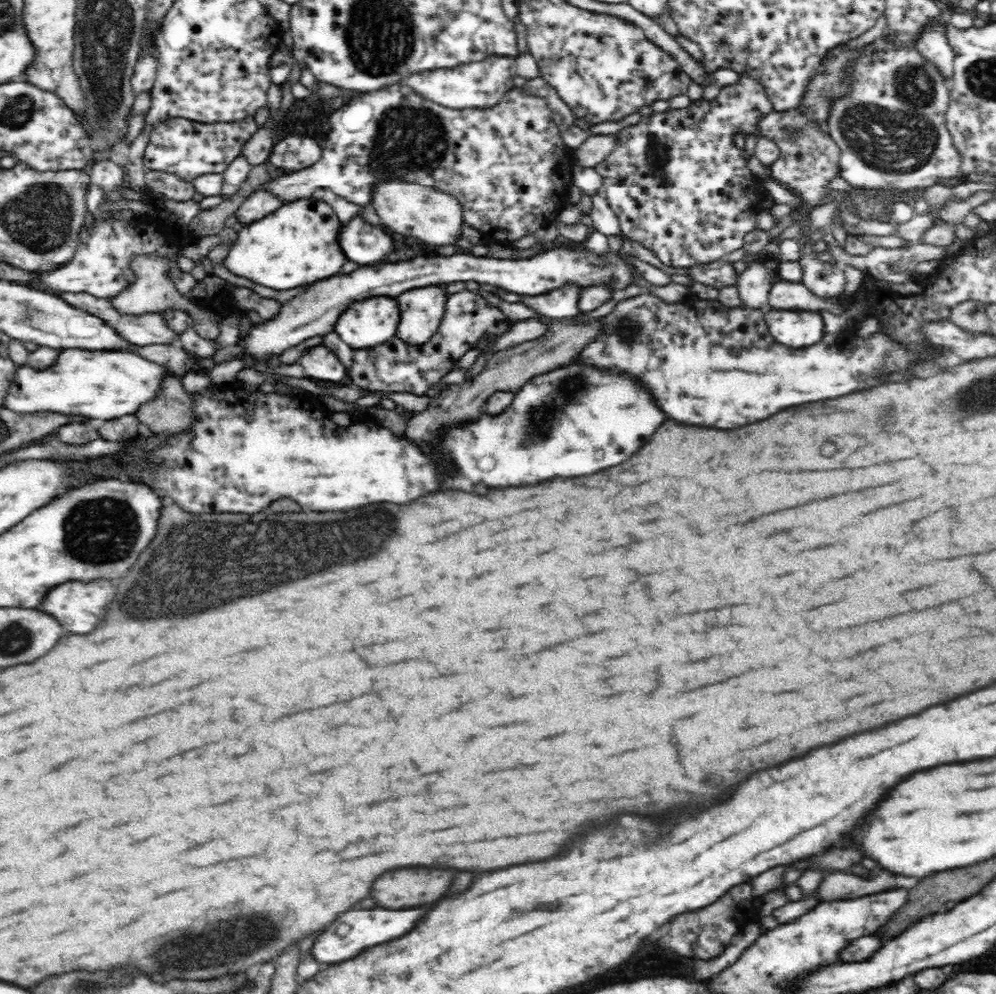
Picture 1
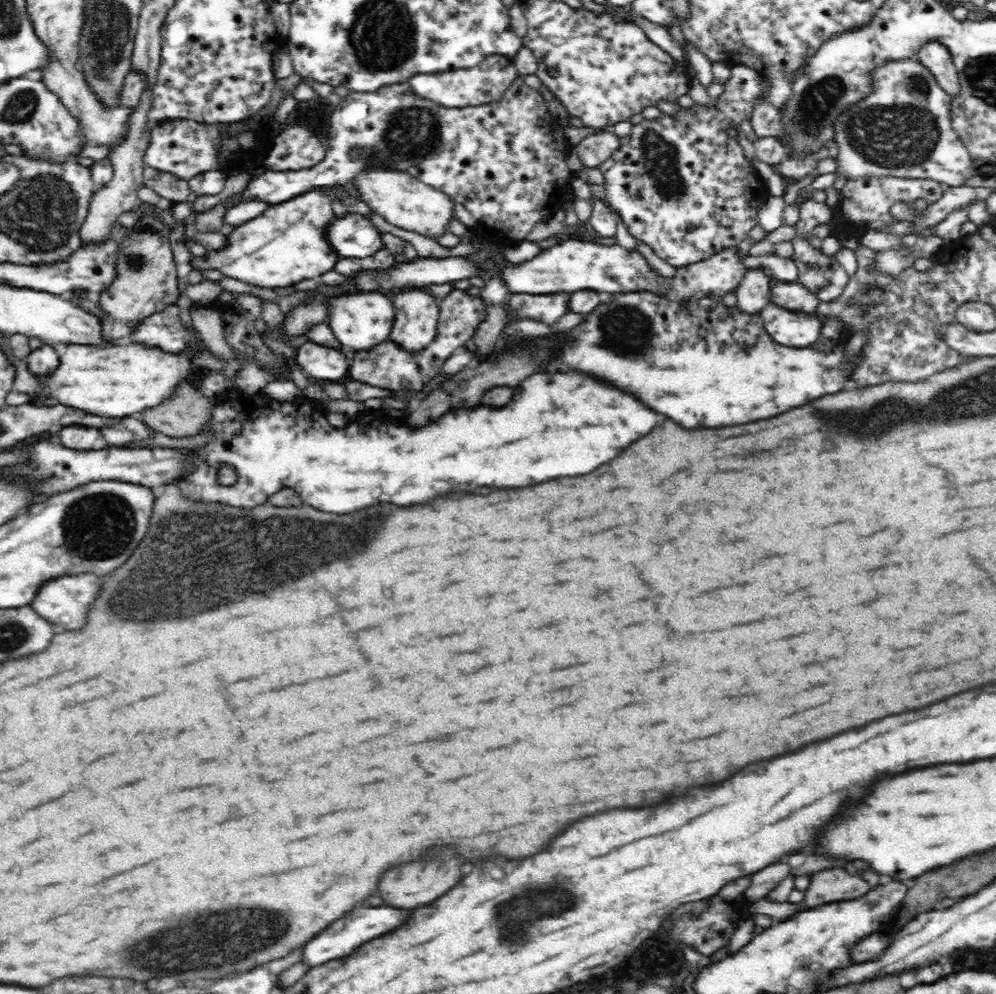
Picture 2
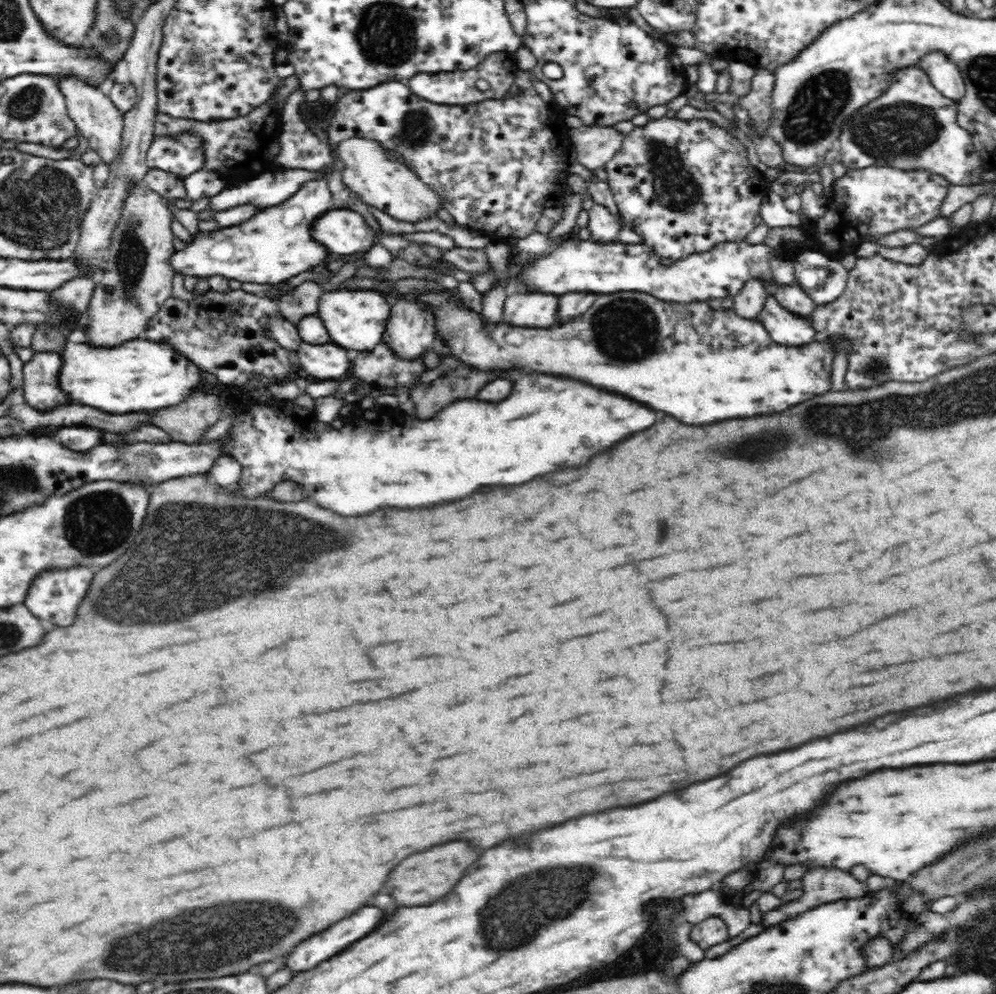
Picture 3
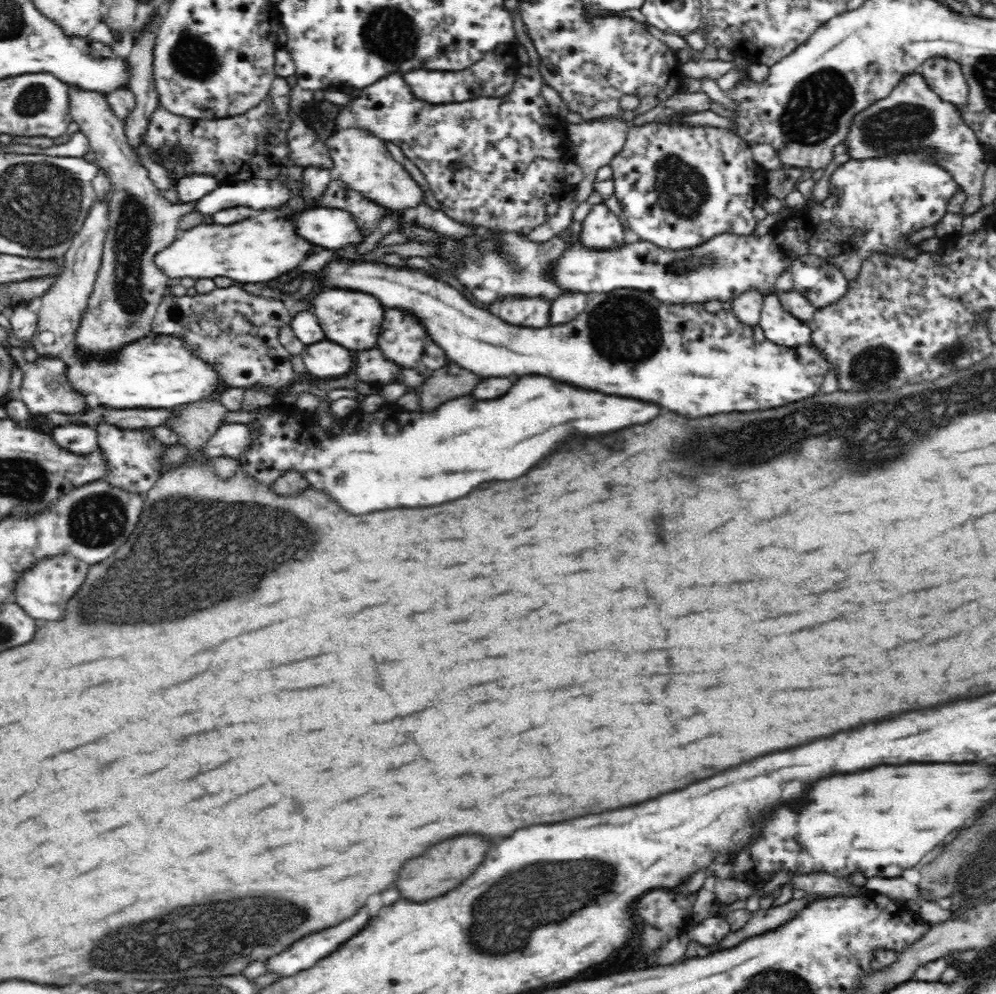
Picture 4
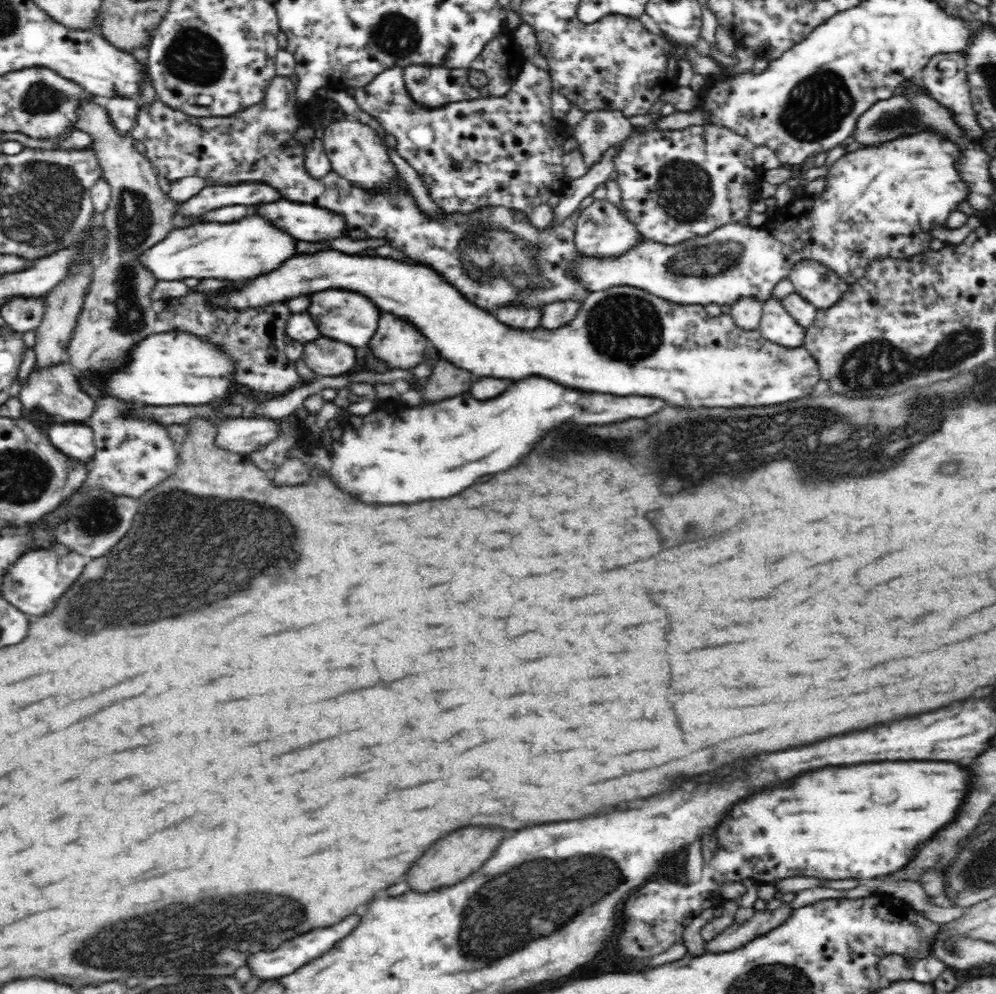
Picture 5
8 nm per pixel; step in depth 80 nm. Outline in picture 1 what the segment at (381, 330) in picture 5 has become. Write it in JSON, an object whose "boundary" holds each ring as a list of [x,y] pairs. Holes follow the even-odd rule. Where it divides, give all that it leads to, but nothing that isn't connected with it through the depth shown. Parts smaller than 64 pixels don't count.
{"boundary":[[[446,284],[413,288],[396,298],[400,306],[398,339],[418,346],[425,344],[438,332],[447,307]]]}

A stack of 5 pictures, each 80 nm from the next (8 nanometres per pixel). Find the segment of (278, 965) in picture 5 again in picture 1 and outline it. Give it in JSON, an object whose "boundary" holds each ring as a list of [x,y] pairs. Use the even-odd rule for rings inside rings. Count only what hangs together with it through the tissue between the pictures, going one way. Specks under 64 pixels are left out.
{"boundary":[[[350,910],[338,916],[316,940],[312,954],[318,962],[342,962],[350,960],[350,956],[362,954],[362,948],[372,948],[378,944],[384,944],[386,940],[396,940],[398,936],[404,936],[422,920],[422,910]]]}

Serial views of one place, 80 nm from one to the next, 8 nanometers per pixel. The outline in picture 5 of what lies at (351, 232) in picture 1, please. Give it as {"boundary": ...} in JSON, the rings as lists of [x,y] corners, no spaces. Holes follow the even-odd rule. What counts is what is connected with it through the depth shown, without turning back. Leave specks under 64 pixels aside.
{"boundary":[[[288,200],[264,204],[258,212],[298,240],[318,242],[344,238],[344,218],[328,209]]]}

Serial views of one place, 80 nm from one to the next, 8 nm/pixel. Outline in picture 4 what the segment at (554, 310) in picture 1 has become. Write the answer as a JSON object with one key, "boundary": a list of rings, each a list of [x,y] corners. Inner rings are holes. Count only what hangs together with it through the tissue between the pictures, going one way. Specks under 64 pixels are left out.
{"boundary":[[[506,296],[497,302],[496,315],[508,324],[520,327],[550,326],[551,301],[534,296]]]}

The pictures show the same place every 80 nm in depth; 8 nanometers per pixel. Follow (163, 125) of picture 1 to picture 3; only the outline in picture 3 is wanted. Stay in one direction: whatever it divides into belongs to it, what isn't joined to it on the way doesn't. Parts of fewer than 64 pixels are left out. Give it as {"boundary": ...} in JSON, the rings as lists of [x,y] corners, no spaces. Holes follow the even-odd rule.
{"boundary":[[[190,131],[167,138],[154,136],[147,150],[146,162],[152,167],[172,172],[183,179],[203,169],[203,143]]]}

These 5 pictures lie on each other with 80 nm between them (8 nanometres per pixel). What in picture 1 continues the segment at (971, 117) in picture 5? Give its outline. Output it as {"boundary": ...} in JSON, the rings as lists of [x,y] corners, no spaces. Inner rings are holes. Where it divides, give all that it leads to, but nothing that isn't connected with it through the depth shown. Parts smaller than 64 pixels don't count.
{"boundary":[[[938,23],[925,27],[914,45],[926,60],[946,77],[948,85],[954,75],[955,52],[947,39],[947,31]]]}

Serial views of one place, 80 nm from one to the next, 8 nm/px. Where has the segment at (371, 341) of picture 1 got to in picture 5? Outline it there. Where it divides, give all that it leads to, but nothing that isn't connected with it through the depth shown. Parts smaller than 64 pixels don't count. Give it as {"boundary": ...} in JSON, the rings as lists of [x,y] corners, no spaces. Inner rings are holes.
{"boundary":[[[342,290],[316,292],[312,296],[312,304],[308,312],[314,316],[316,324],[320,326],[322,336],[328,336],[332,340],[342,340],[344,344],[350,344],[356,348],[366,346],[370,342],[370,336],[374,336],[378,328],[378,318],[380,318],[378,308],[374,308],[374,304],[366,300],[366,296],[354,294],[354,292],[342,292]]]}

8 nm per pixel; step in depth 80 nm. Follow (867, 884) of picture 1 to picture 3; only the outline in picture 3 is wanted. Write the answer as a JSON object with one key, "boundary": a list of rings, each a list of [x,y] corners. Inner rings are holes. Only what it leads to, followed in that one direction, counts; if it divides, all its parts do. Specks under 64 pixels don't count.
{"boundary":[[[812,868],[804,874],[803,894],[794,901],[786,901],[779,909],[763,914],[762,926],[776,926],[784,920],[790,920],[801,912],[806,912],[819,904],[842,900],[842,898],[860,898],[868,891],[868,886],[856,880],[852,874],[834,870],[834,868]]]}

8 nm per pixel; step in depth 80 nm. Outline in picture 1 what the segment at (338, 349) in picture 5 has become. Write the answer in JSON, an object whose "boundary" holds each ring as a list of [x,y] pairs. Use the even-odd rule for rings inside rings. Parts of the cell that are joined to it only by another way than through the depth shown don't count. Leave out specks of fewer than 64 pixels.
{"boundary":[[[313,346],[300,357],[299,364],[304,369],[307,378],[320,380],[342,380],[346,376],[340,360],[326,346]]]}

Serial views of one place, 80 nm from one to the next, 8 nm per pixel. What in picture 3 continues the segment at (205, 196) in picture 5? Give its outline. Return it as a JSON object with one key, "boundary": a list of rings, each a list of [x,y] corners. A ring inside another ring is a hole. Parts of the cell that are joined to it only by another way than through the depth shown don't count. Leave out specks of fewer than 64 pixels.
{"boundary":[[[330,167],[324,170],[303,172],[301,169],[282,169],[266,175],[241,181],[237,187],[225,187],[218,196],[211,198],[210,210],[217,212],[235,208],[242,204],[254,206],[276,206],[289,200],[295,192],[312,178],[322,178],[323,172],[331,172]]]}

